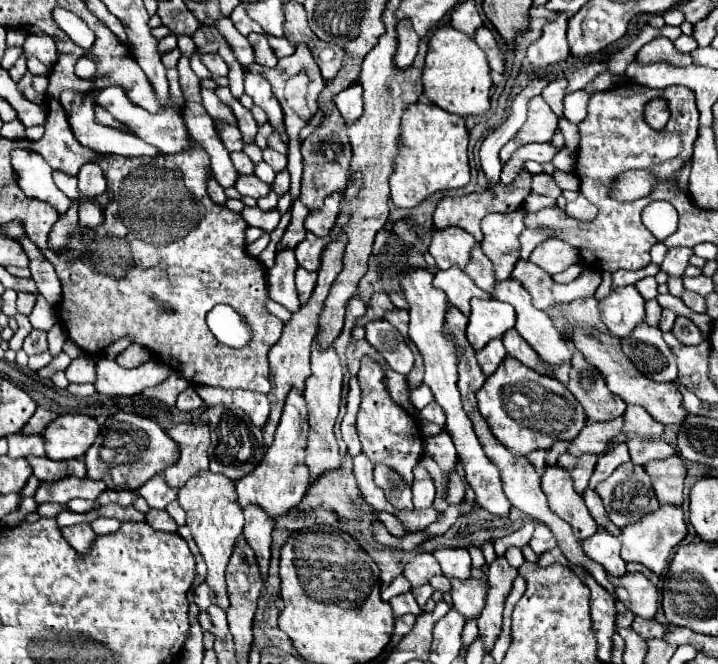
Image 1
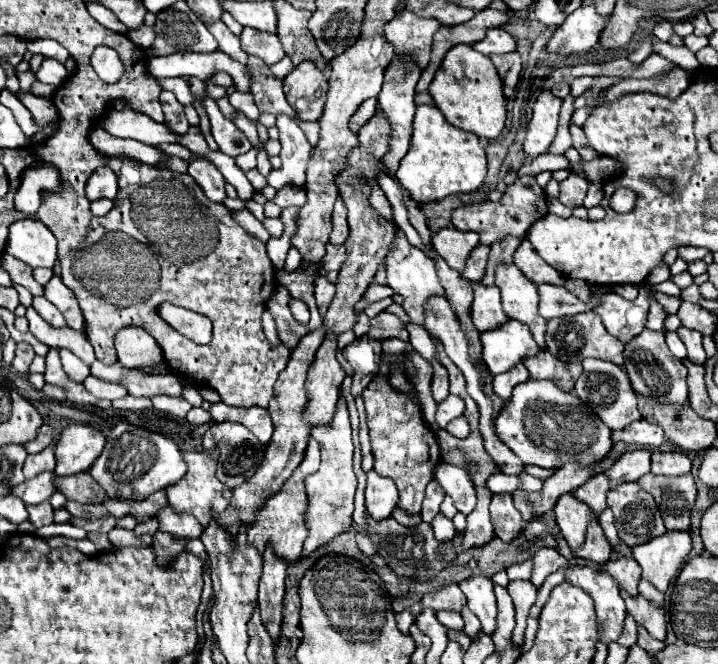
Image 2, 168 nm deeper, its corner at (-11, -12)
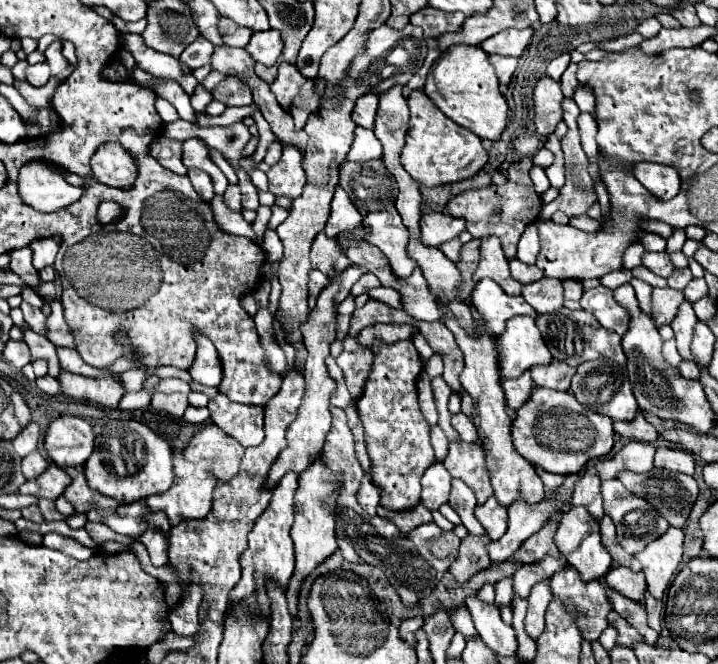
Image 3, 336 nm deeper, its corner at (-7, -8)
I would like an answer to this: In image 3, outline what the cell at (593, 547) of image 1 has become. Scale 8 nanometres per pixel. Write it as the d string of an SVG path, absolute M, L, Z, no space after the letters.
M611 568L611 572L605 576L605 582L609 584L609 588L621 592L623 596L639 602L639 604L645 604L645 590L647 590L647 584L645 584L645 576L643 572L631 572L629 568Z

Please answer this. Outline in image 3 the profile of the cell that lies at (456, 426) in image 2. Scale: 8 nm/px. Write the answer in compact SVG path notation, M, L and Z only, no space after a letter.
M459 412L459 414L451 416L451 424L453 424L453 428L459 432L461 440L467 440L467 442L475 440L477 430L475 430L475 426L473 426L473 422L471 422L469 416L463 416L463 414Z

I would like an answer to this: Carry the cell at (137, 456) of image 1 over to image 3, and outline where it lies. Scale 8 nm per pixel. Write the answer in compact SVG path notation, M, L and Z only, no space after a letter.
M113 420L95 440L95 452L85 462L91 488L119 502L137 502L161 494L173 484L173 456L169 444L151 428L135 420Z

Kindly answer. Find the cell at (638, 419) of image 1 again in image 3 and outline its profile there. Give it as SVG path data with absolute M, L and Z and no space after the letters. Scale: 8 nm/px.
M639 410L635 420L631 422L615 422L615 432L623 438L629 438L629 440L639 440L639 442L655 442L655 438L659 436L657 430L645 420L643 412Z

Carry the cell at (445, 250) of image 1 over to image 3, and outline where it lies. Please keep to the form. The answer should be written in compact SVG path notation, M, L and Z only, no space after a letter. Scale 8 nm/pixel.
M429 212L421 216L419 228L421 228L423 244L439 248L443 242L459 236L459 232L465 230L465 220L441 212Z

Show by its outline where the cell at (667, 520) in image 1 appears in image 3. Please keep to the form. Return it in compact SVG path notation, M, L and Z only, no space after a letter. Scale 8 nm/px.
M671 526L665 536L653 540L635 558L643 564L647 590L655 596L655 600L661 600L683 558L683 532Z

